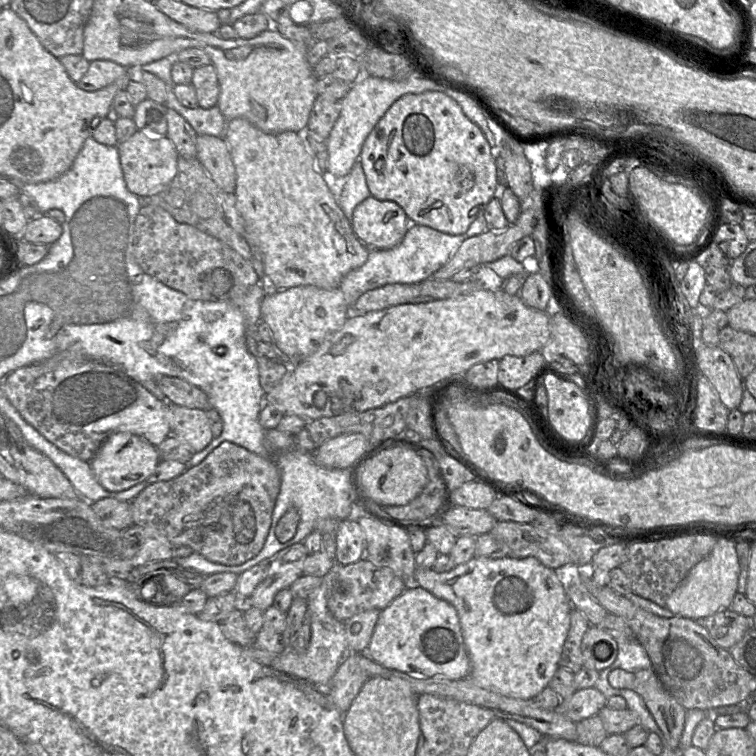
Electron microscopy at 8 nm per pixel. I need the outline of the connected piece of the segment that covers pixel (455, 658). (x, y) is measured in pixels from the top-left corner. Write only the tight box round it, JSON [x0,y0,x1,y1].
[361,584,471,680]

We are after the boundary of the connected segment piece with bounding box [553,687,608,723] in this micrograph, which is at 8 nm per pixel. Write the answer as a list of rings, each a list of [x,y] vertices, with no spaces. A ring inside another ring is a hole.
[[[595,687],[576,690],[569,698],[561,699],[553,709],[577,723],[585,718],[597,715],[607,705],[607,698]]]

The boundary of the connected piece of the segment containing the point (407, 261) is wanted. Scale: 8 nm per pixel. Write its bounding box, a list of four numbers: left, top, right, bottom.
[339,215,487,307]

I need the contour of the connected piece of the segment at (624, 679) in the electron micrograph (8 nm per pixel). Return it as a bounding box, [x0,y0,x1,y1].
[608,668,686,749]

